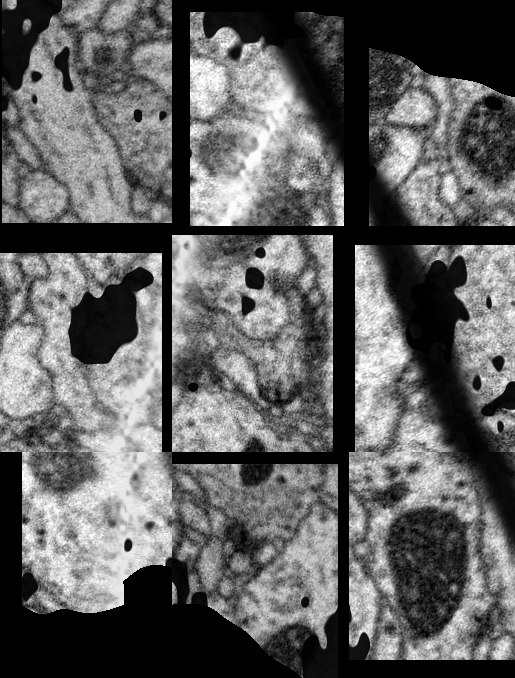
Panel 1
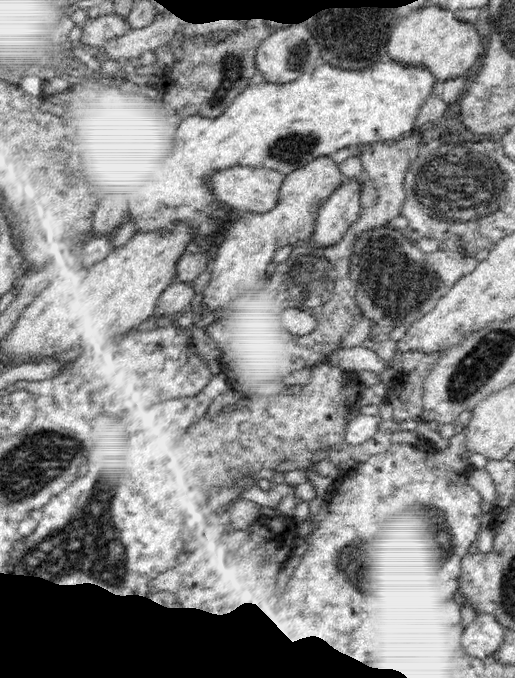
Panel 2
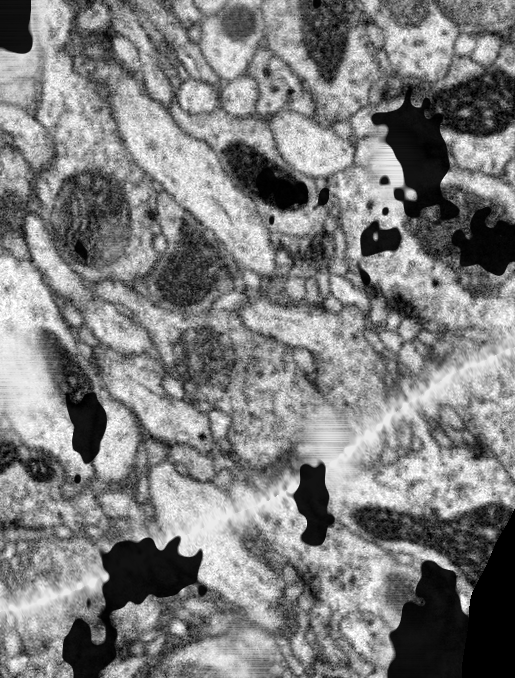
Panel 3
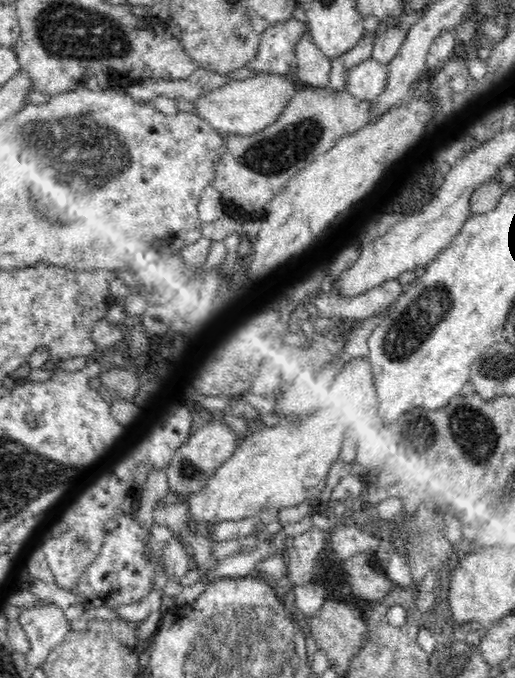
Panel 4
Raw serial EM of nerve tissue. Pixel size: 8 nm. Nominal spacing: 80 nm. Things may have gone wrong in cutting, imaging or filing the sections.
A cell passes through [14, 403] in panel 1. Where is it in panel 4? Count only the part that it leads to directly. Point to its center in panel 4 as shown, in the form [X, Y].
[242, 107]

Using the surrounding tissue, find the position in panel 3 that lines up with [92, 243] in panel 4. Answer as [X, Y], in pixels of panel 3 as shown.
[448, 303]

